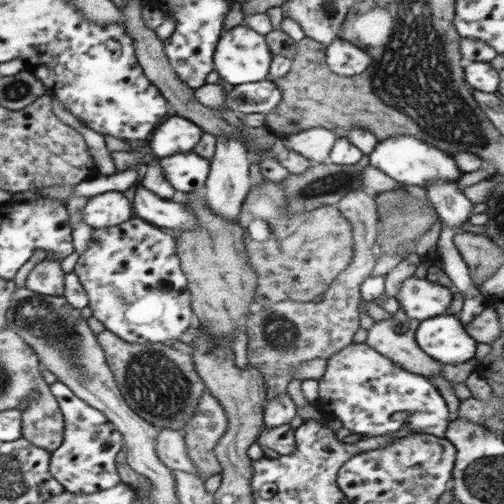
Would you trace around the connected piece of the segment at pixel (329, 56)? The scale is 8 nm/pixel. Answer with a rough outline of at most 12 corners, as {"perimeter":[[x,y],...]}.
{"perimeter":[[334,39],[328,68],[343,77],[362,74],[372,55],[346,39]]}

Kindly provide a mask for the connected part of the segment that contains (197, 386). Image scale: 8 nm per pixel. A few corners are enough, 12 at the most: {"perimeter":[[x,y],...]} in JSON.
{"perimeter":[[97,334],[124,400],[181,431],[208,391],[192,354]]}

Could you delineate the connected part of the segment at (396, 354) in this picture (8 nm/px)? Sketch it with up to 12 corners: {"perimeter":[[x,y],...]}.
{"perimeter":[[402,308],[376,321],[365,343],[424,378],[440,363],[415,339],[419,321]]}

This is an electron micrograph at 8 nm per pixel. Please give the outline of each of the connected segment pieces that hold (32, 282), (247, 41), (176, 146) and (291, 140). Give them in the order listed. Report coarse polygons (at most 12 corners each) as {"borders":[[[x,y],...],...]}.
{"borders":[[[53,256],[35,264],[23,286],[63,297],[65,273]],[[242,24],[222,32],[214,71],[228,87],[267,78],[264,35]],[[173,115],[149,141],[156,158],[191,152],[203,130]],[[316,127],[289,134],[279,145],[326,163],[340,137]]]}

